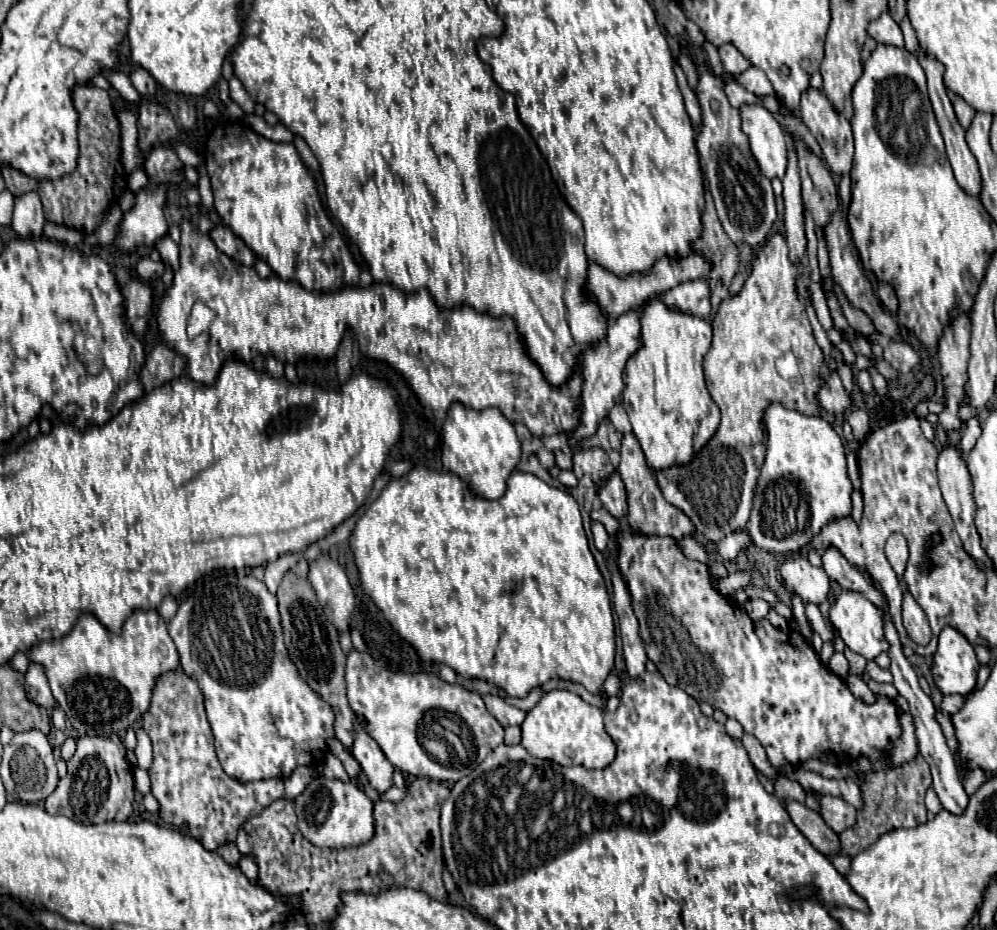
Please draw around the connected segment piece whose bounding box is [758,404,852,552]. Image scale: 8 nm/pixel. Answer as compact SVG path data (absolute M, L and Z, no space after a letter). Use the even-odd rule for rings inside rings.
M770 404L764 410L764 422L768 432L768 450L758 484L778 484L778 480L796 482L810 510L812 534L774 534L774 552L792 552L810 544L810 540L828 522L850 516L852 484L846 470L846 452L840 436L824 418L804 416L796 410L784 408L782 404Z

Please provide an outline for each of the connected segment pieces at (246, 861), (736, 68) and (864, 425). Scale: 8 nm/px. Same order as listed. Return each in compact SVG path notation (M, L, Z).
M250 855L241 856L239 865L248 880L252 882L252 884L256 884L258 879L258 866L253 857Z
M730 42L718 46L718 52L720 52L720 58L722 58L724 70L730 72L730 74L738 76L738 74L742 74L750 66L750 62L744 58L744 54Z
M850 412L848 422L852 426L852 432L854 432L856 440L862 442L868 436L868 432L870 432L870 428L868 428L868 414L866 412Z

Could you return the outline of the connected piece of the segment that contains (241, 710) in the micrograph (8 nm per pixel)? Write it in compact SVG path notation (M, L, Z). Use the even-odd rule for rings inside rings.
M236 572L230 576L230 582L228 582L228 578L218 578L216 582L210 582L208 586L202 586L202 588L194 590L192 594L200 594L200 598L188 596L180 604L176 616L168 624L168 632L170 632L170 636L172 636L172 640L174 640L176 648L178 648L182 670L192 680L198 682L198 686L200 686L200 690L204 694L206 714L208 714L208 720L210 720L210 726L212 726L212 732L214 732L214 746L216 746L216 754L218 754L218 760L222 764L222 770L228 776L232 776L232 778L236 778L240 782L254 782L254 780L266 780L266 778L282 778L284 780L284 778L288 778L294 772L296 766L314 766L326 754L326 740L334 738L334 710L330 710L330 704L324 702L318 694L314 694L314 690L310 690L310 686L298 674L294 662L290 662L290 658L286 654L282 626L280 626L280 614L278 614L276 596L268 592L264 582L256 580L250 574L246 574L244 582L242 582Z

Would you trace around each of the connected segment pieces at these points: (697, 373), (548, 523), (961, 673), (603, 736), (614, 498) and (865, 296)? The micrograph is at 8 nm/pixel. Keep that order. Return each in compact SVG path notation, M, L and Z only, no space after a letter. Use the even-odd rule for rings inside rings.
M658 298L644 308L640 322L644 348L626 364L622 402L648 468L656 472L690 462L720 424L720 410L710 398L702 370L702 358L712 342L712 326L704 318L666 308Z
M416 466L406 476L390 480L388 486L382 490L382 494L368 506L364 516L358 518L356 528L350 536L350 546L356 556L356 566L360 572L360 582L364 592L384 612L390 626L418 650L422 660L448 664L462 678L480 678L492 682L516 698L524 698L532 688L542 686L550 678L576 682L582 684L588 692L598 694L602 690L606 676L614 668L616 632L614 632L612 606L604 578L588 548L588 538L582 526L578 502L566 490L548 486L544 480L536 478L534 474L524 474L516 470L508 478L508 490L500 500L482 500L476 498L470 492L470 488L452 472L434 472L424 466Z
M952 626L942 628L932 666L934 682L942 694L970 694L976 686L978 668L980 664L966 636Z
M552 690L526 714L522 722L522 746L542 760L552 760L562 766L606 768L616 758L616 746L604 730L604 710L584 702L578 694L568 690Z
M614 472L610 478L602 480L598 486L598 498L602 500L604 508L616 516L616 518L624 518L628 512L628 502L626 502L626 490L624 484L620 480L620 474Z
M838 212L832 216L830 224L826 226L826 242L828 242L828 254L830 254L830 266L832 266L834 280L840 284L840 288L846 294L846 298L850 300L850 304L856 306L856 308L860 308L860 310L864 310L872 318L872 322L874 322L874 326L876 326L878 332L882 332L882 334L886 334L886 336L890 336L894 340L900 340L898 324L894 322L892 314L886 312L882 308L882 304L878 302L878 298L874 296L874 290L870 286L870 280L864 276L864 268L862 268L862 264L860 264L860 260L856 256L854 246L852 246L852 238L850 238L848 226L846 226L844 218Z

